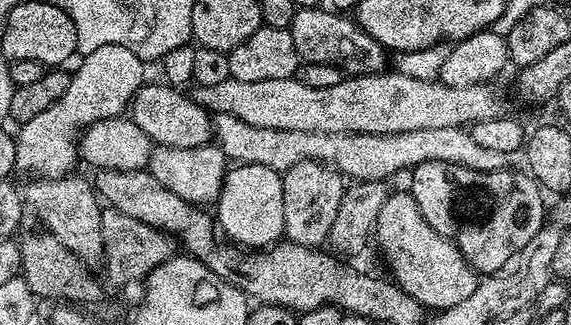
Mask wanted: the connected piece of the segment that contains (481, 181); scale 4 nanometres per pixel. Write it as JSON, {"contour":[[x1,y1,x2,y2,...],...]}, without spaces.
{"contour":[[423,162,412,169,413,177,409,180,407,191,415,198,423,218,427,218,430,226,453,241,478,274,486,274,506,265,547,224,546,197,541,185,524,171,515,171,503,169,484,173,465,166,452,165,451,162]]}

